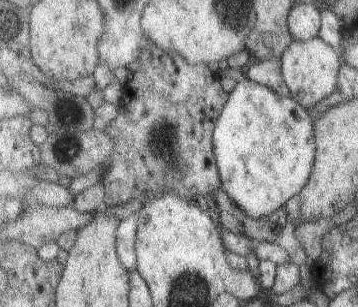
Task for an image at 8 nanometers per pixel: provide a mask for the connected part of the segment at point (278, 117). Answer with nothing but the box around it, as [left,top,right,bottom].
[215,78,320,219]

